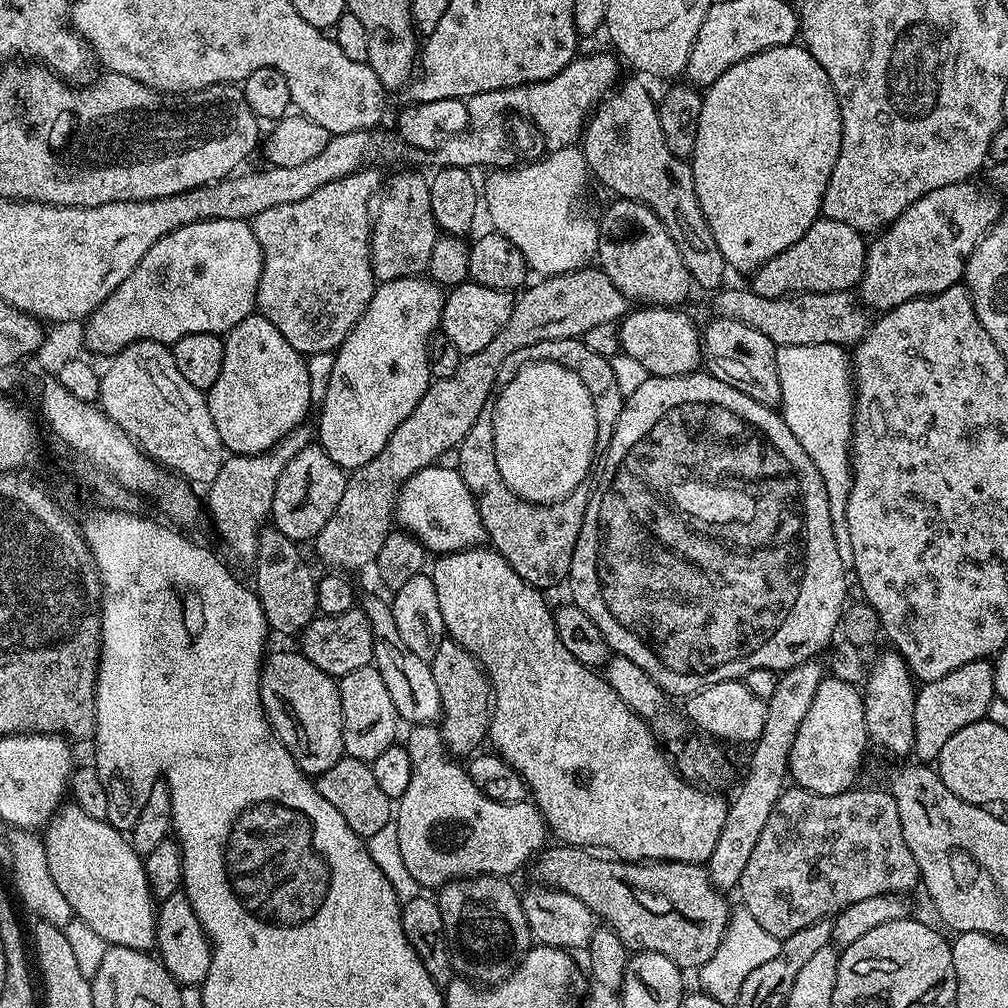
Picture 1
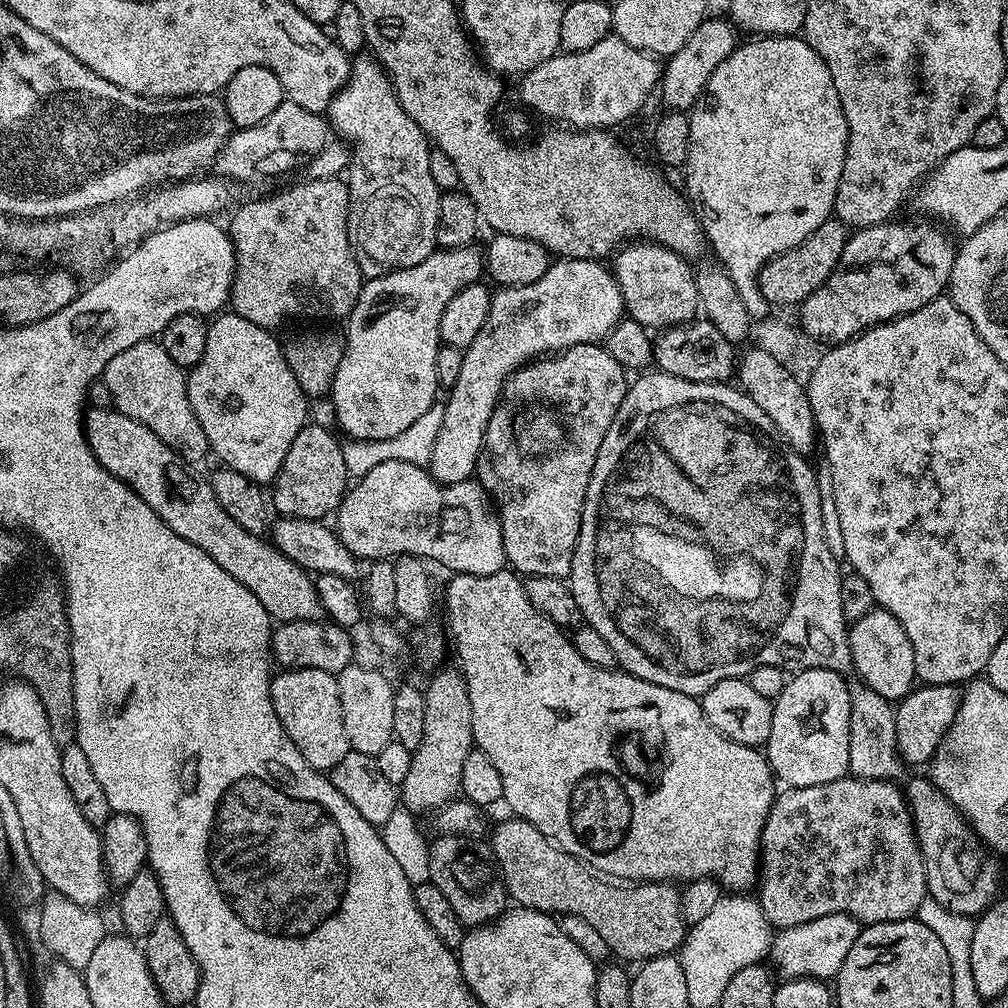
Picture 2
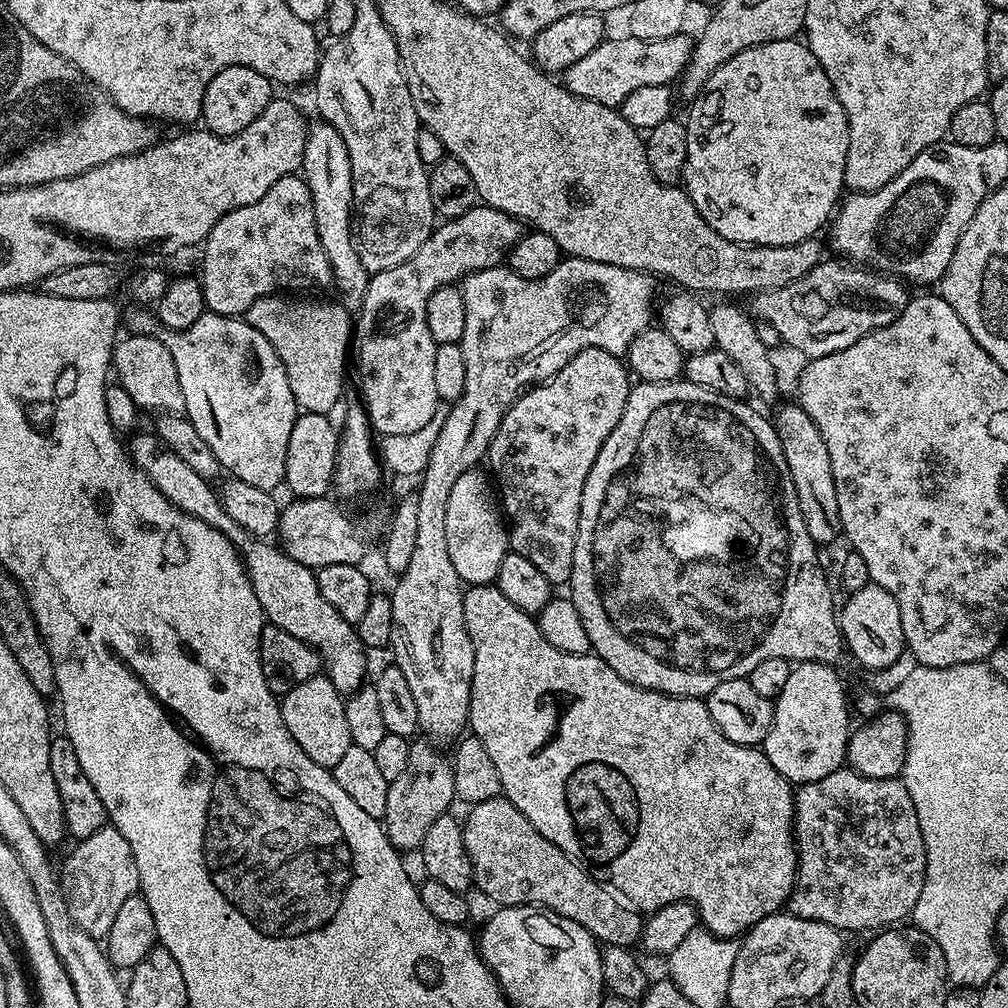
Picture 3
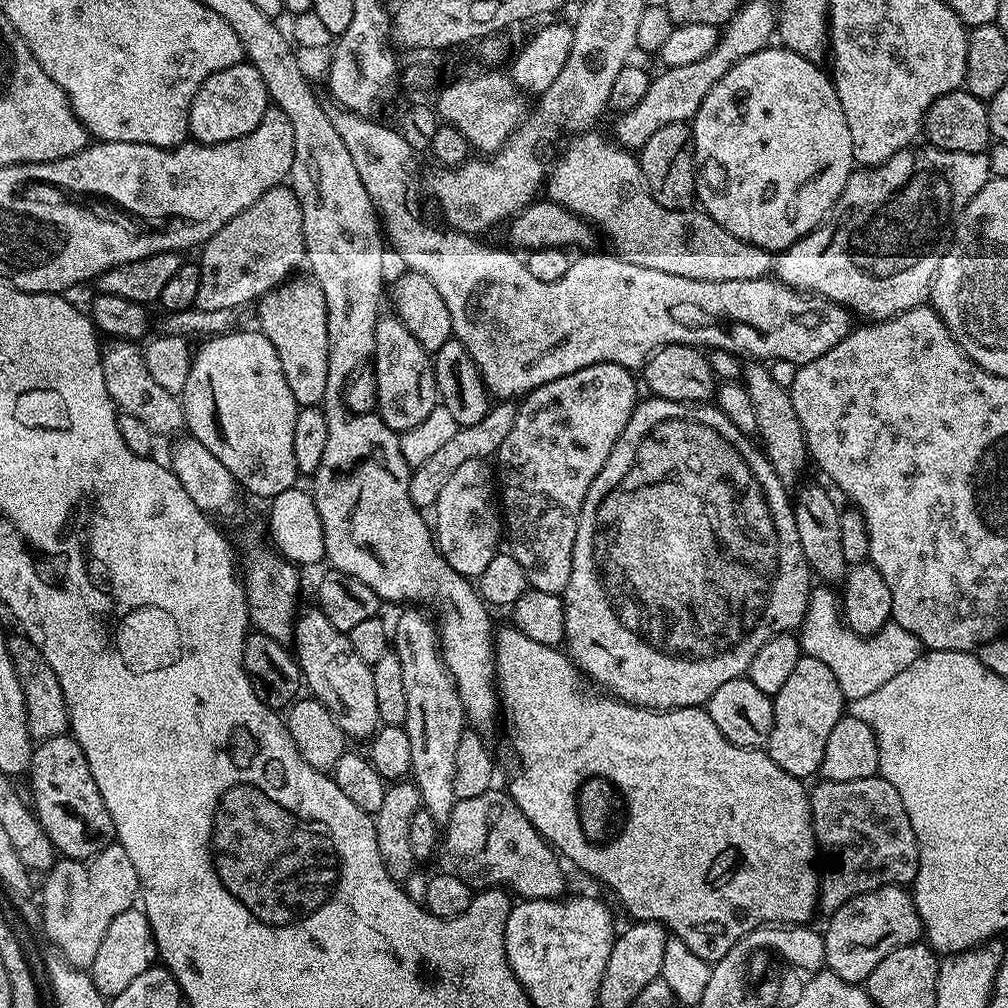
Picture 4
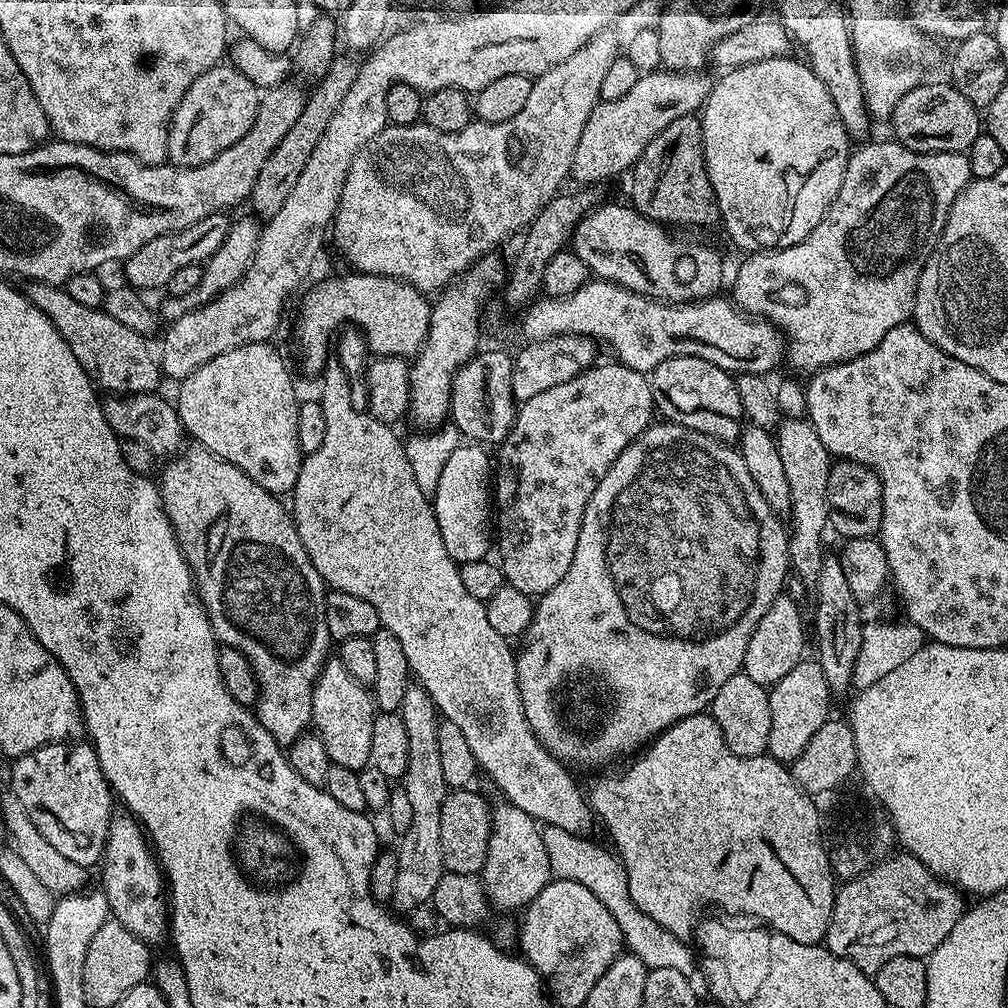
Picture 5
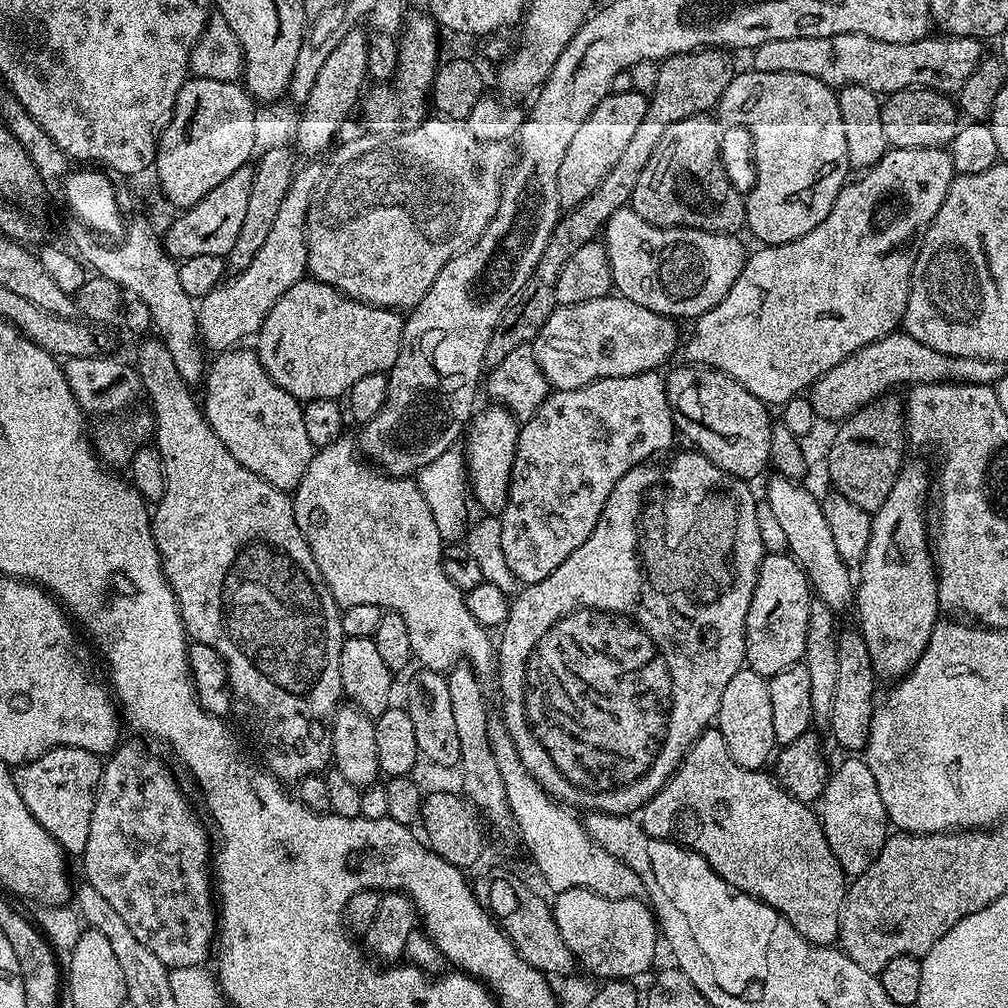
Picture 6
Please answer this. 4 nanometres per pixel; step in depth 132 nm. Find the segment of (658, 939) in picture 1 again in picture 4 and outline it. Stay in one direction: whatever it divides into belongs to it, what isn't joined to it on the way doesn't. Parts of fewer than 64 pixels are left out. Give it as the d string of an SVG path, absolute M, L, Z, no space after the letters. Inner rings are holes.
M489 790L478 794L478 798L456 801L442 832L442 844L448 847L455 875L473 890L503 888L520 900L563 897L565 865L556 849L540 835L526 814L522 814L507 791L496 791Z

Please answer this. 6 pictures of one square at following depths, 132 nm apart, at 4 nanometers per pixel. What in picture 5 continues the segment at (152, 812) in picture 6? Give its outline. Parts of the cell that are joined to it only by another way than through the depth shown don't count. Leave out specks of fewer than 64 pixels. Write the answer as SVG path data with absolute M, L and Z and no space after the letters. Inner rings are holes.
M131 814L113 815L110 834L104 847L104 885L102 891L108 899L108 911L114 919L126 926L139 940L157 946L169 939L170 909L166 899L166 877L160 871L160 861L149 837L139 820Z

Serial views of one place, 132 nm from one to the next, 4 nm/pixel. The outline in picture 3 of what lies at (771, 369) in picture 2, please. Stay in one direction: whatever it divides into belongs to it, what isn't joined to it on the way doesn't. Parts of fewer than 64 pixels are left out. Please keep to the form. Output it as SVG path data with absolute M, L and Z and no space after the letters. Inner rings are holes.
M798 402L784 404L774 415L778 442L782 442L782 455L790 466L790 482L794 482L794 494L798 494L798 510L802 510L802 522L810 530L810 538L818 546L832 544L842 536L838 514L838 493L834 490L834 469L830 466L830 454L818 426L814 426L810 414L802 410Z

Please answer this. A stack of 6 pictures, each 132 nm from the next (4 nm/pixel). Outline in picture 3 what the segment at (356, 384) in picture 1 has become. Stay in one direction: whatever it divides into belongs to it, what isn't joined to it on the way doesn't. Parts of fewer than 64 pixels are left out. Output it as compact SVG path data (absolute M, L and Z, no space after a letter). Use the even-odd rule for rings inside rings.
M480 202L475 208L466 210L466 214L444 220L432 236L418 246L416 253L402 262L402 266L382 270L369 279L366 294L354 316L354 354L356 350L356 372L360 375L359 399L368 414L373 433L381 437L414 434L414 430L426 426L426 422L434 418L438 411L438 397L434 390L434 350L437 342L426 322L426 302L430 302L430 294L434 294L434 290L443 284L455 285L471 272L503 265L525 231L525 225L510 214Z

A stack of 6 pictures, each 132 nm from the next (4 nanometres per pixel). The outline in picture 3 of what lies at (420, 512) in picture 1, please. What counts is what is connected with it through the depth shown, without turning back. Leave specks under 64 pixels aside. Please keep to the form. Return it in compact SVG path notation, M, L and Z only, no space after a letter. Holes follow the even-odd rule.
M480 470L462 474L462 478L454 482L454 490L450 490L450 502L446 506L446 543L450 549L450 562L454 562L454 570L458 570L461 581L468 586L493 583L498 574L498 566L502 566L502 558L510 550L506 520L493 481L485 476ZM319 496L312 499L293 499L281 509L277 535L280 536L280 544L288 556L296 562L306 565L313 570L322 566L360 564L367 554L370 544L373 542L377 532L378 524L372 518L360 518L354 520L338 503L337 499Z

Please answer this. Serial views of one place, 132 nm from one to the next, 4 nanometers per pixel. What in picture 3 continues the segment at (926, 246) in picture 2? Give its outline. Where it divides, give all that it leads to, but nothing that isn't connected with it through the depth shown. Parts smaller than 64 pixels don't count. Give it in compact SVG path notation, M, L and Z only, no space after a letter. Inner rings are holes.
M840 258L828 259L821 259L820 264L814 266L814 270L810 270L810 274L798 278L798 282L790 282L790 286L782 286L769 292L758 292L751 297L751 315L757 321L770 323L778 330L785 345L800 350L807 358L813 360L829 356L838 350L846 350L846 346L854 346L858 338L894 322L894 318L902 314L910 299L910 292L907 292L909 289L895 276L881 274Z

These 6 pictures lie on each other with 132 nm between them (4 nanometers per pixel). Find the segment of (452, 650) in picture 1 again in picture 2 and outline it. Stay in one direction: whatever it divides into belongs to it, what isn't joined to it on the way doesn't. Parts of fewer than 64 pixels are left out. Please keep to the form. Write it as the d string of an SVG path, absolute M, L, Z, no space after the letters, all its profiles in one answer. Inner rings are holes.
M444 666L435 673L428 688L423 689L426 702L426 734L412 753L410 770L399 785L398 796L403 807L413 814L435 813L457 799L462 782L462 765L466 754L474 750L470 694L459 667Z

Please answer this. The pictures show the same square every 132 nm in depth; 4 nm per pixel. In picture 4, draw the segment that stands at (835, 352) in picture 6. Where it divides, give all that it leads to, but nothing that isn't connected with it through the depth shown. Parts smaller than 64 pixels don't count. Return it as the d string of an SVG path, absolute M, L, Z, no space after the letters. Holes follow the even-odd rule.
M923 146L924 148L906 147L898 154L886 161L884 164L877 164L875 168L857 167L852 173L852 177L846 182L838 202L832 207L823 224L818 228L813 228L807 232L798 242L794 242L789 248L783 249L774 260L774 276L780 283L788 288L794 288L798 292L811 294L813 296L824 296L828 300L833 300L835 304L841 304L847 308L849 313L865 316L863 319L868 322L878 320L888 320L892 316L902 314L906 310L914 310L919 304L928 304L932 294L932 283L936 277L938 266L944 257L946 239L944 240L944 231L951 229L955 225L960 211L967 206L970 198L986 186L986 182L992 176L990 162L984 152L951 152L941 148Z

